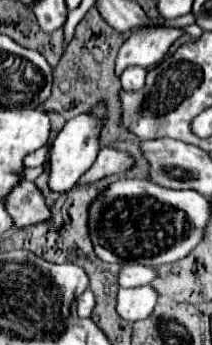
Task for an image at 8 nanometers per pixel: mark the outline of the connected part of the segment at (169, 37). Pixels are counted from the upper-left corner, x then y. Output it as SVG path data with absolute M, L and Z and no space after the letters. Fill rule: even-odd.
M166 27L134 31L118 51L116 77L124 73L124 67L144 67L144 69L156 67L168 53L170 45L180 35L182 35L180 29L166 29Z

